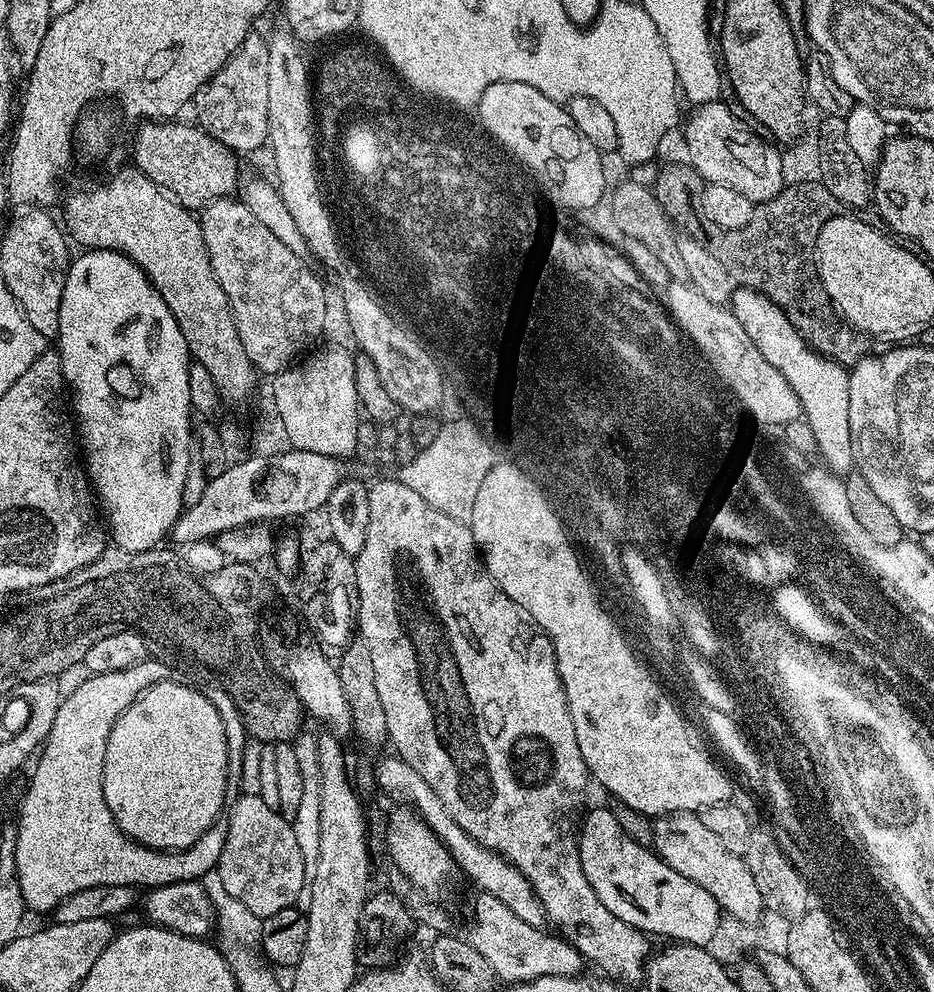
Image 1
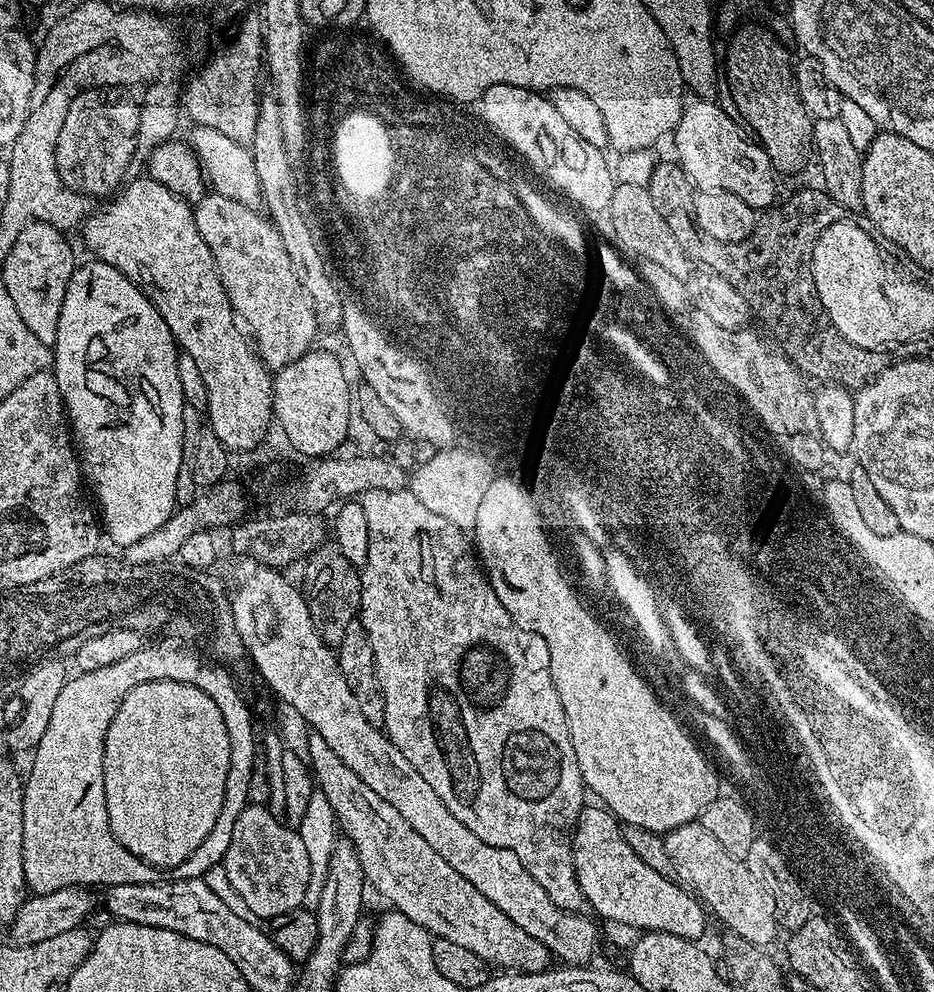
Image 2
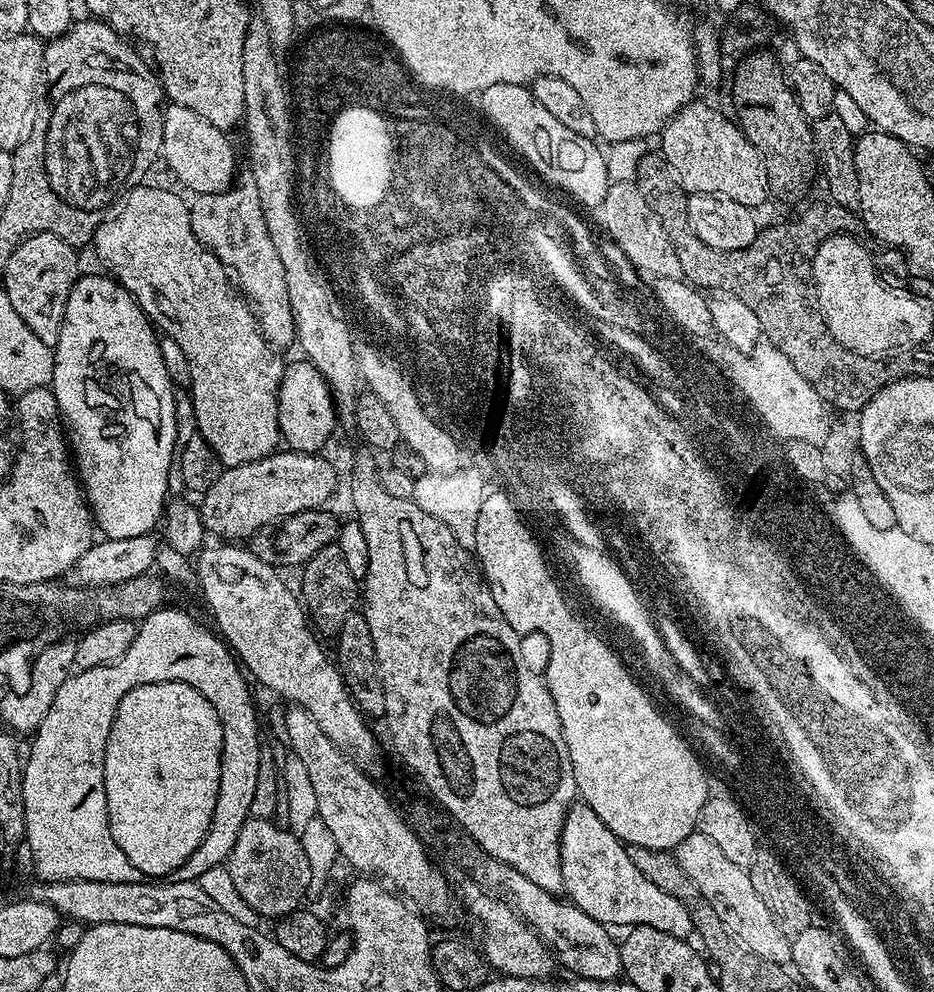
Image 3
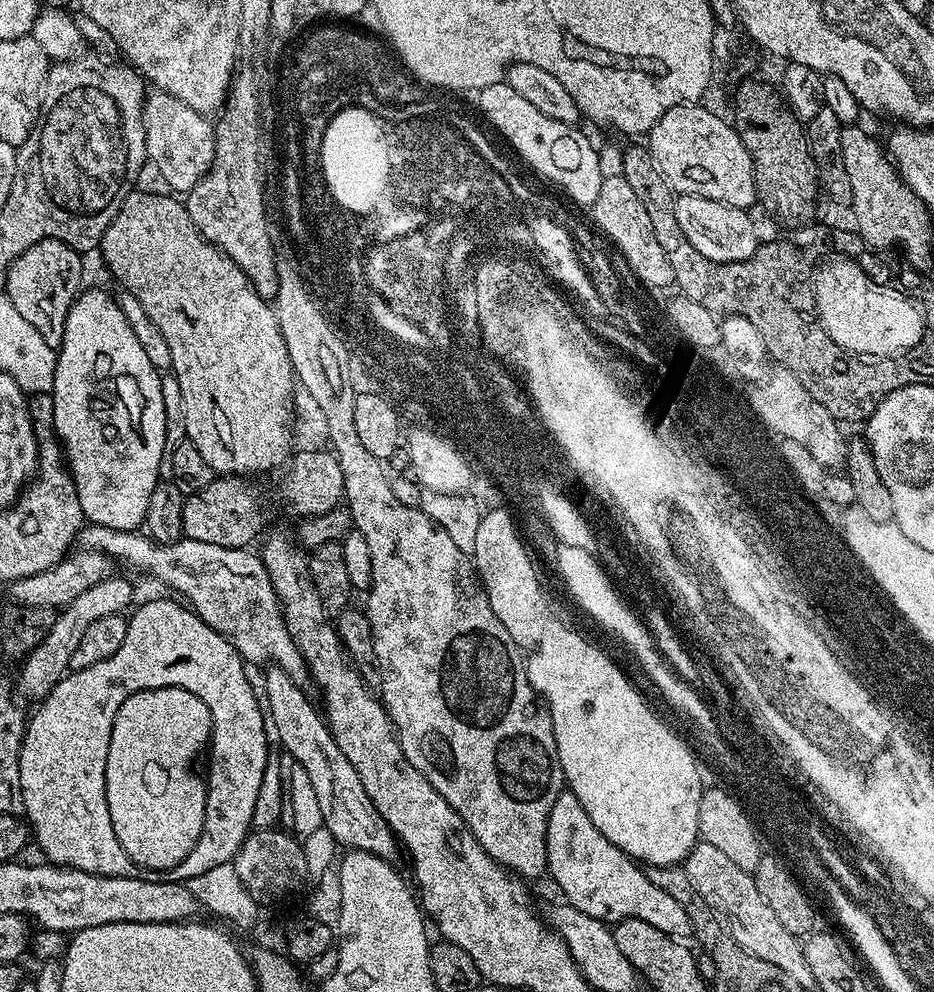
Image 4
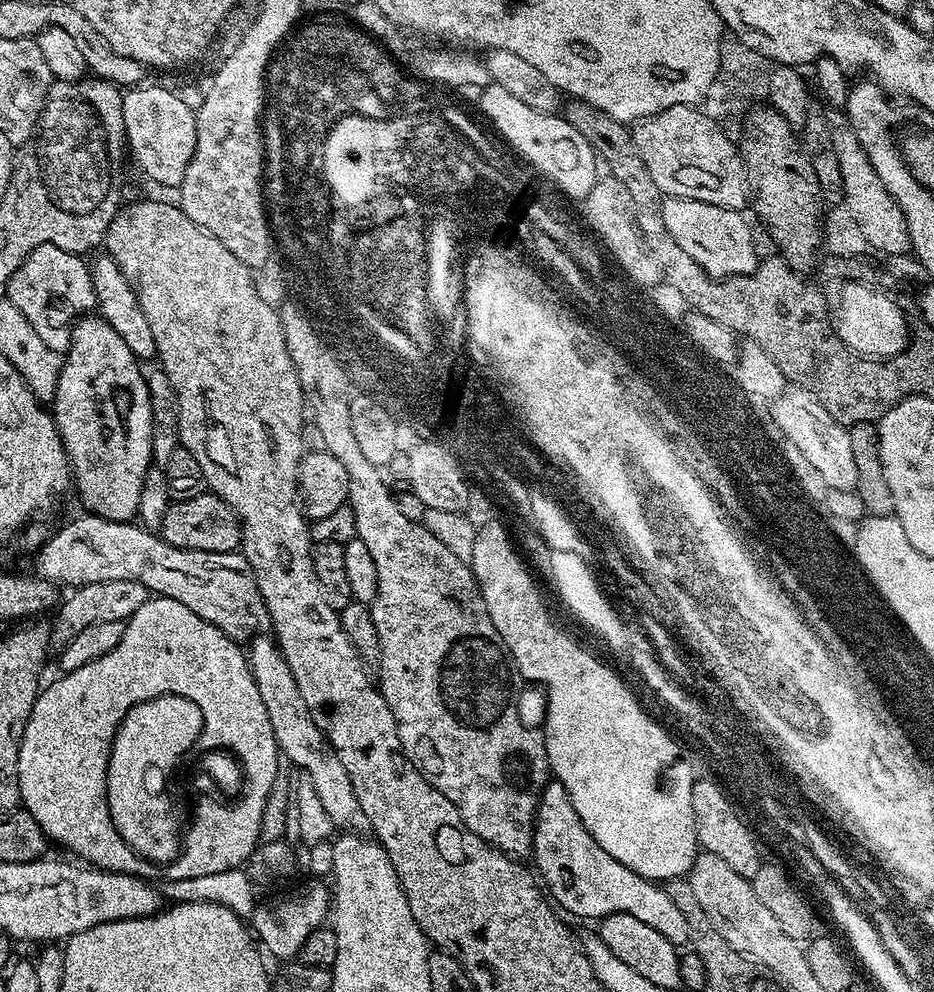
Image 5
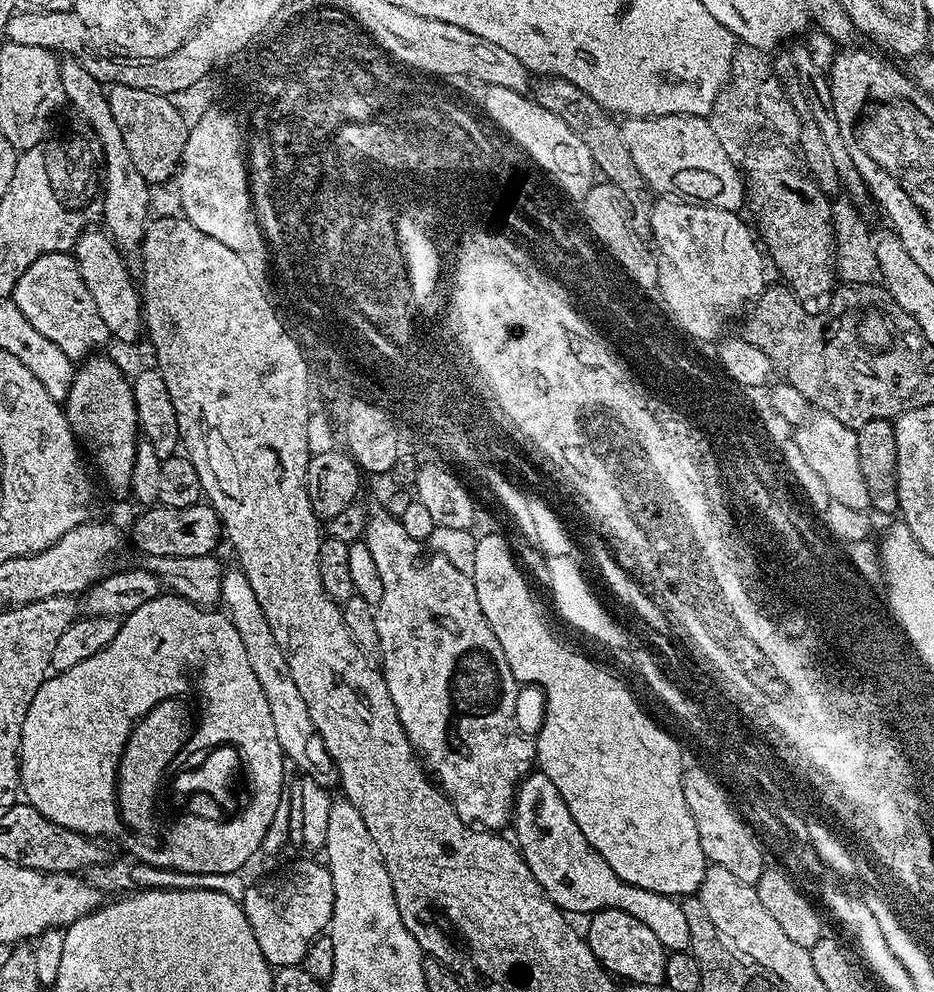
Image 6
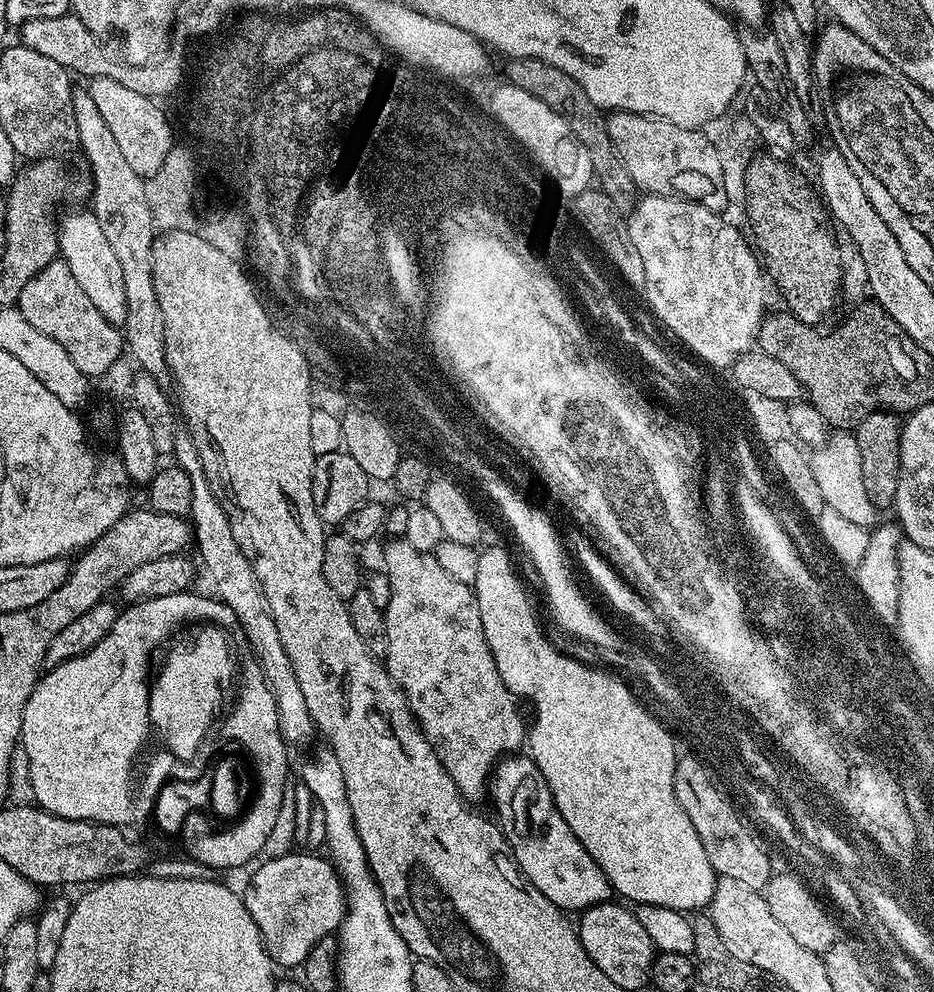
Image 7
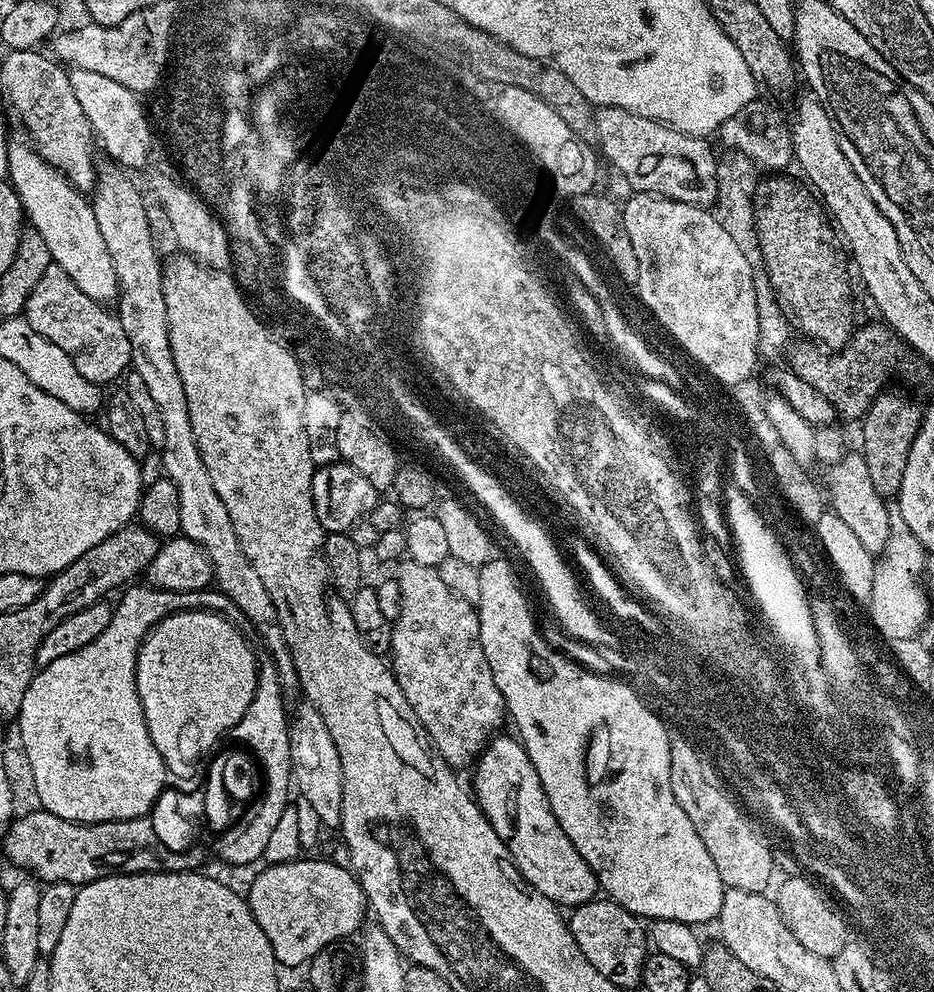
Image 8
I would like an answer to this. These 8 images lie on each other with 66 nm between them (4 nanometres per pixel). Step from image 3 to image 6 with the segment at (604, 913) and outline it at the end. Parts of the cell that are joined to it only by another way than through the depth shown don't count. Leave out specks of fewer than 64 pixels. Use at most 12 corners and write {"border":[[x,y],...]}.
{"border":[[558,786],[517,788],[514,840],[565,913],[622,910],[689,951],[680,900],[630,886],[578,830]]}

